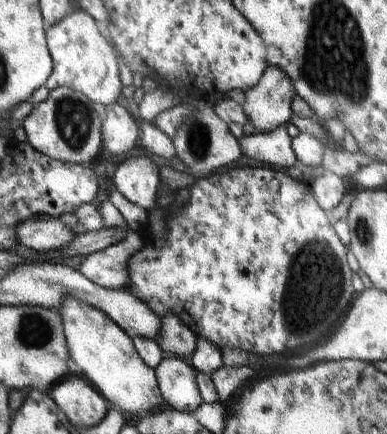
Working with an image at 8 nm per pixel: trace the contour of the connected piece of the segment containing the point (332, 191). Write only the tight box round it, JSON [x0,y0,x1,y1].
[309,170,346,214]

